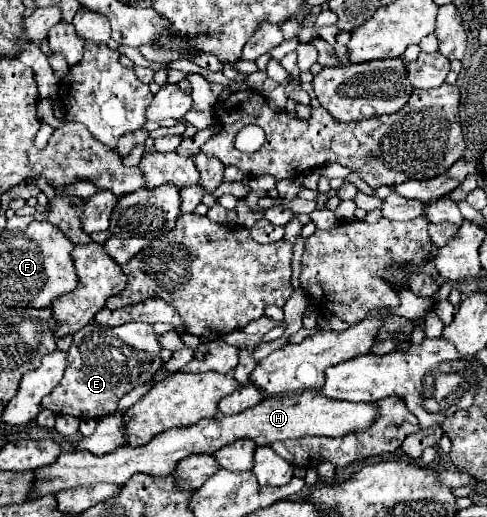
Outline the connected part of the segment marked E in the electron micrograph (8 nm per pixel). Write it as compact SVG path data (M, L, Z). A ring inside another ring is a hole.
M89 323L73 335L69 347L69 365L61 383L43 399L43 409L55 415L73 415L77 419L95 419L111 415L117 401L127 395L137 383L147 383L161 365L161 345L151 325L129 323L109 329L105 325ZM81 347L81 351L79 351ZM137 379L137 381L135 381Z

